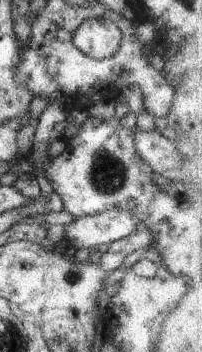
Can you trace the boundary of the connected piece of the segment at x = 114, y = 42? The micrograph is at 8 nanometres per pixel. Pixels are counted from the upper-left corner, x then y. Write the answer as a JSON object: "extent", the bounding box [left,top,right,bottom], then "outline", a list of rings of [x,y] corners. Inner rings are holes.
{"extent":[72,18,122,60],"outline":[[[87,18],[81,27],[73,32],[72,42],[86,56],[104,60],[119,50],[122,34],[116,25],[105,18]]]}

